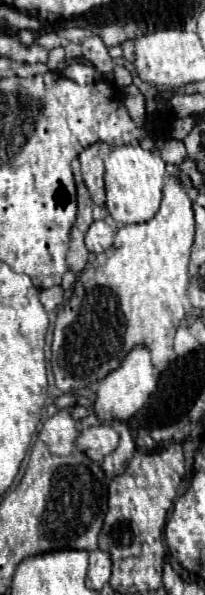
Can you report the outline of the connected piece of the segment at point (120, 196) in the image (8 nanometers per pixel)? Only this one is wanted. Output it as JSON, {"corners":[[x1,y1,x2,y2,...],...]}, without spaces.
{"corners":[[158,133,158,144,154,150,144,150,140,146,116,146,108,158,104,160,106,172,106,208,110,216,120,224,134,224,134,222,148,222,158,212,162,200,162,182,164,182,164,160,160,154,160,147,165,136]]}

